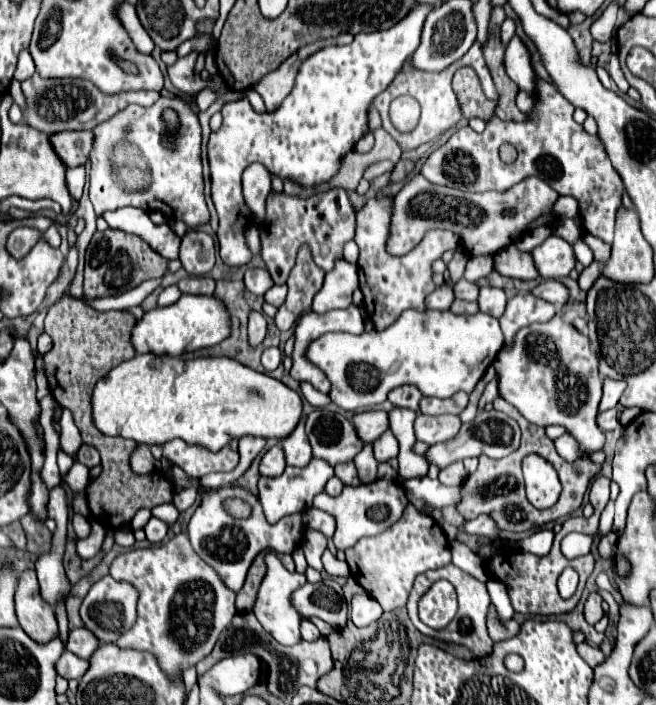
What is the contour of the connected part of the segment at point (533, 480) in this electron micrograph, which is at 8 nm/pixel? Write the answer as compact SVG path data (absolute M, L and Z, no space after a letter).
M538 454L524 456L522 472L526 480L528 500L536 508L550 508L558 502L562 486L554 466L546 458L540 458Z

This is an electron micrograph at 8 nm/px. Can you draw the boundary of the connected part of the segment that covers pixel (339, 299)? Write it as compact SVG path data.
M340 258L336 266L326 274L322 290L314 296L312 310L316 314L326 314L328 310L348 308L352 304L352 292L358 288L356 266Z

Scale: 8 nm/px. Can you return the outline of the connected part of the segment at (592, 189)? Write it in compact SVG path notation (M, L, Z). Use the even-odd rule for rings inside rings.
M540 80L536 94L538 104L528 122L502 122L500 118L492 118L482 134L476 134L470 126L460 128L444 146L430 154L420 170L422 176L432 184L450 186L464 192L504 192L524 178L536 176L550 184L558 194L578 198L584 230L612 244L616 212L622 206L624 194L622 178L614 170L600 138L590 136L582 124L574 122L574 106L556 90L554 84ZM502 142L510 142L518 150L518 158L512 164L504 164L498 156Z

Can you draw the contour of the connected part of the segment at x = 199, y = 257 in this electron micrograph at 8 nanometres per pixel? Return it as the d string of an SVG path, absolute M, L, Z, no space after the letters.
M188 230L182 238L180 260L188 274L208 274L214 266L214 240L202 230Z

